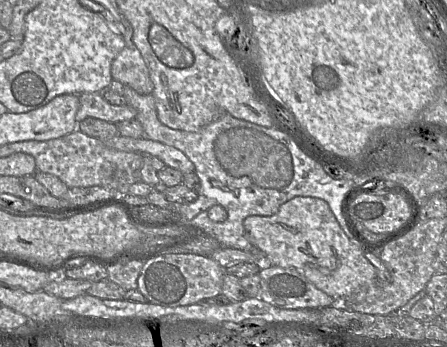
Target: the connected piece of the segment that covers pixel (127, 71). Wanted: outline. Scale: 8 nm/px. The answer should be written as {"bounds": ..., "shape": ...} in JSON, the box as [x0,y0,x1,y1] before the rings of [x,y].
{"bounds":[111,22,154,94],"shape":[[[126,22],[124,47],[114,58],[111,65],[114,80],[129,86],[139,94],[152,94],[154,85],[148,67],[133,42],[133,27]]]}

